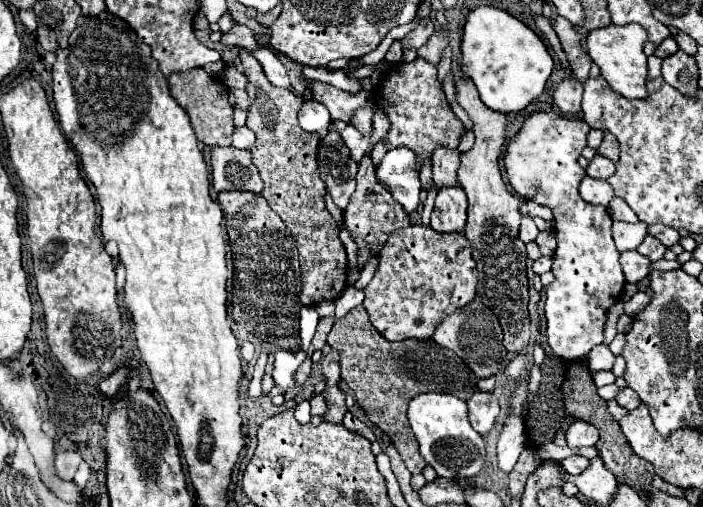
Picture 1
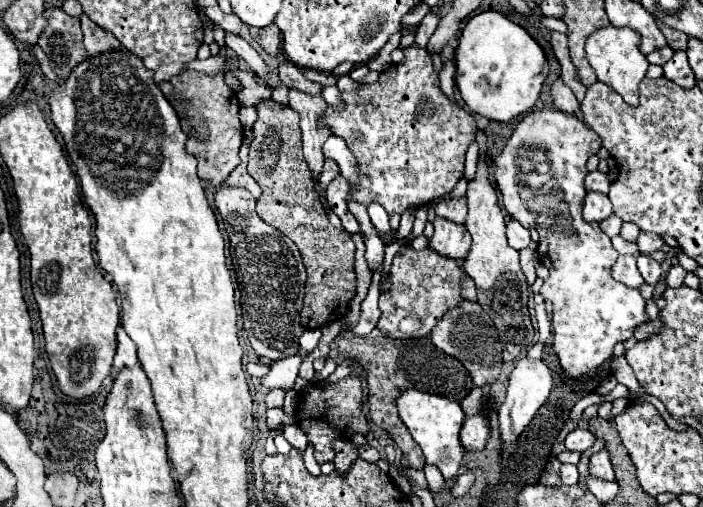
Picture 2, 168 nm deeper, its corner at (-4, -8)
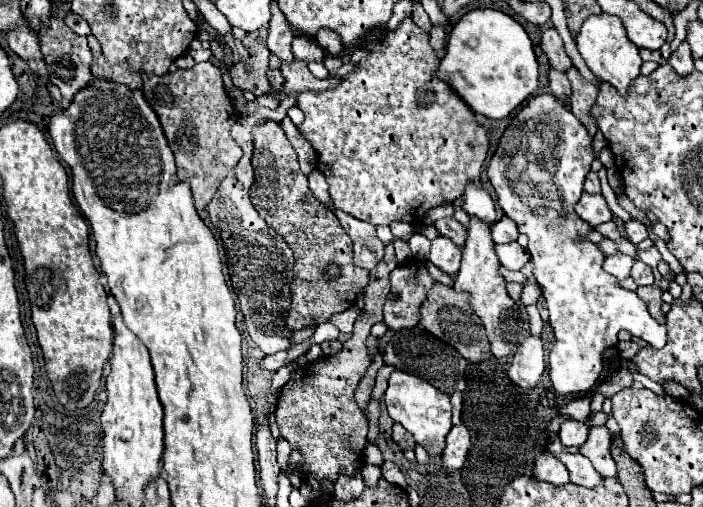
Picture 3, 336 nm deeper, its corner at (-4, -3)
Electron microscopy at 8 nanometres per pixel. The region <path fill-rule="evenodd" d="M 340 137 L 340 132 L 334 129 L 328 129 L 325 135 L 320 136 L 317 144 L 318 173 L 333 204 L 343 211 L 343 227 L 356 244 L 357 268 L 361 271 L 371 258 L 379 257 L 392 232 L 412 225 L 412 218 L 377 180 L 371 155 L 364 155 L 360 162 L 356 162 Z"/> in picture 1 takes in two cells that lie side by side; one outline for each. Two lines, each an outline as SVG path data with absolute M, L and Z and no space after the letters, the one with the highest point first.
M328 129L325 135L320 136L317 163L319 178L323 180L333 204L344 211L357 186L359 162L352 158L350 148L340 137L340 132L334 129Z
M364 155L360 160L356 182L355 192L350 197L348 207L343 211L343 227L350 233L356 244L357 268L361 271L371 258L379 257L380 251L384 248L392 232L412 225L412 218L404 211L401 204L396 203L388 189L377 180L371 155Z

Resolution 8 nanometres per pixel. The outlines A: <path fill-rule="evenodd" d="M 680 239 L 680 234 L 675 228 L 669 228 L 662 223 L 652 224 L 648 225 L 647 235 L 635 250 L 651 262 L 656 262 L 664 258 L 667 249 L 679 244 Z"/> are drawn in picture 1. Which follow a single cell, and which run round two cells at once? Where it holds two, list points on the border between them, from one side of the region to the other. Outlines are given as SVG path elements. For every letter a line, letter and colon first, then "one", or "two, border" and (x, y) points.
A: two, border (647, 235), (654, 235), (667, 248)

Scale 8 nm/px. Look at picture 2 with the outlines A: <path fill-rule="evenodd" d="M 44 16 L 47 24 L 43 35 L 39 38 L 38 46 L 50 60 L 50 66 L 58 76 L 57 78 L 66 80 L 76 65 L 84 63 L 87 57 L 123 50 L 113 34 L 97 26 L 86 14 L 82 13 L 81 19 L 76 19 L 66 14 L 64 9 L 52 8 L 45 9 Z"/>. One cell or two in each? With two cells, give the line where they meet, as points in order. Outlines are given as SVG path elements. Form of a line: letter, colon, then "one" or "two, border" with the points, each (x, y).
A: two, border (81, 19), (82, 43), (87, 56)

